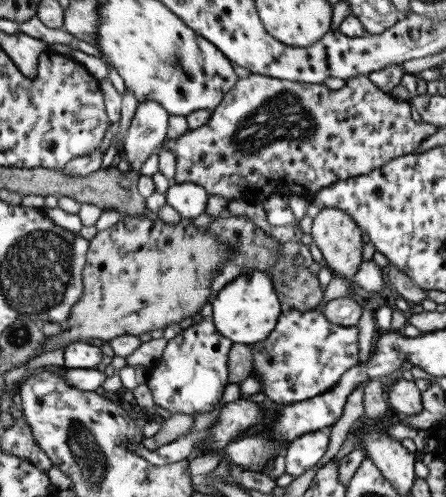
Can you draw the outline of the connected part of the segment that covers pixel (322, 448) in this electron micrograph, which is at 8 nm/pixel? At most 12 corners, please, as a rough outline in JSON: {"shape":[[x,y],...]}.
{"shape":[[328,430],[291,442],[284,456],[294,479],[318,465],[329,446]]}

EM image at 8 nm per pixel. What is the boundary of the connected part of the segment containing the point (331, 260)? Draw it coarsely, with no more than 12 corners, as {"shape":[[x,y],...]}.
{"shape":[[321,208],[313,245],[350,278],[363,261],[362,230],[346,211]]}

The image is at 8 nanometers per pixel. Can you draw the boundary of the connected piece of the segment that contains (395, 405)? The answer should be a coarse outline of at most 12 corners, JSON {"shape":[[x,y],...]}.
{"shape":[[393,380],[386,397],[393,410],[420,412],[424,400],[414,380]]}

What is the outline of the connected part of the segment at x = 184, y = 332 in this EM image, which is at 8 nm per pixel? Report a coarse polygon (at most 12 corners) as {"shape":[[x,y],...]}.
{"shape":[[206,318],[180,330],[149,367],[154,404],[213,410],[232,343]]}

